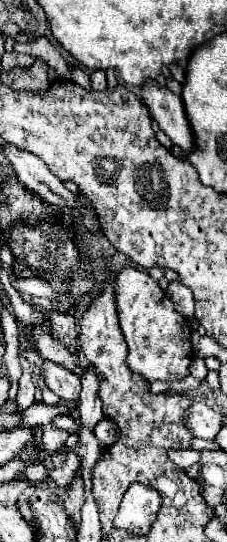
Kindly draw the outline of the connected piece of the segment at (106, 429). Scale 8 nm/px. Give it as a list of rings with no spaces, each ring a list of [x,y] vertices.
[[[101,419],[97,425],[95,425],[95,435],[101,443],[101,447],[107,448],[113,445],[119,437],[119,429],[116,423],[113,423],[113,420]]]

